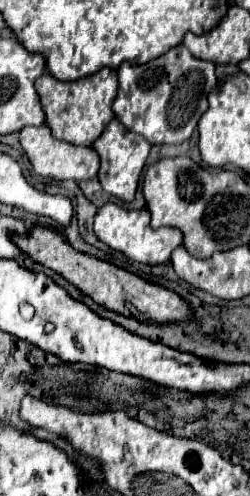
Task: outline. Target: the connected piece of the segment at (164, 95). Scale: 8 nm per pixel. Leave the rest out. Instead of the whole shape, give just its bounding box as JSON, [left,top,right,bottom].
[112,44,218,144]

